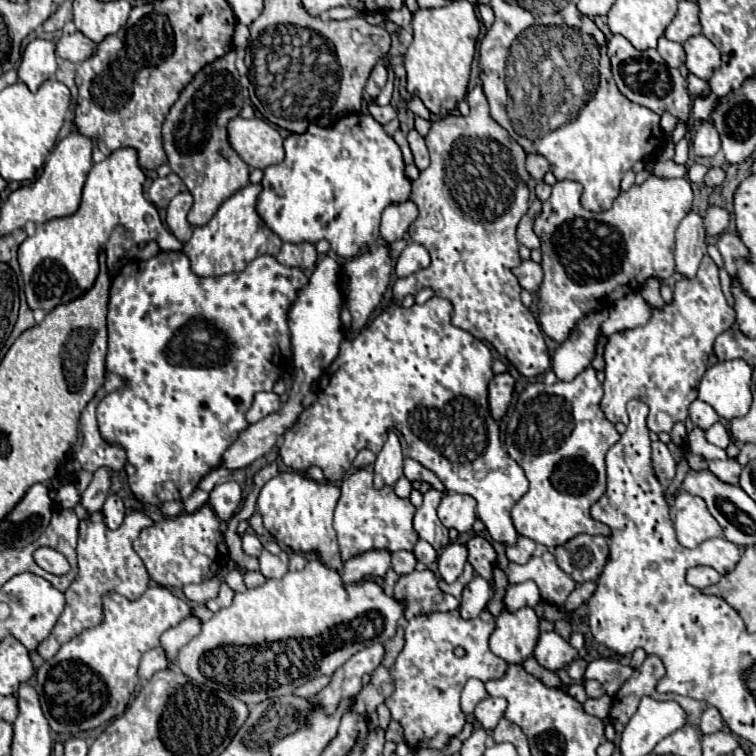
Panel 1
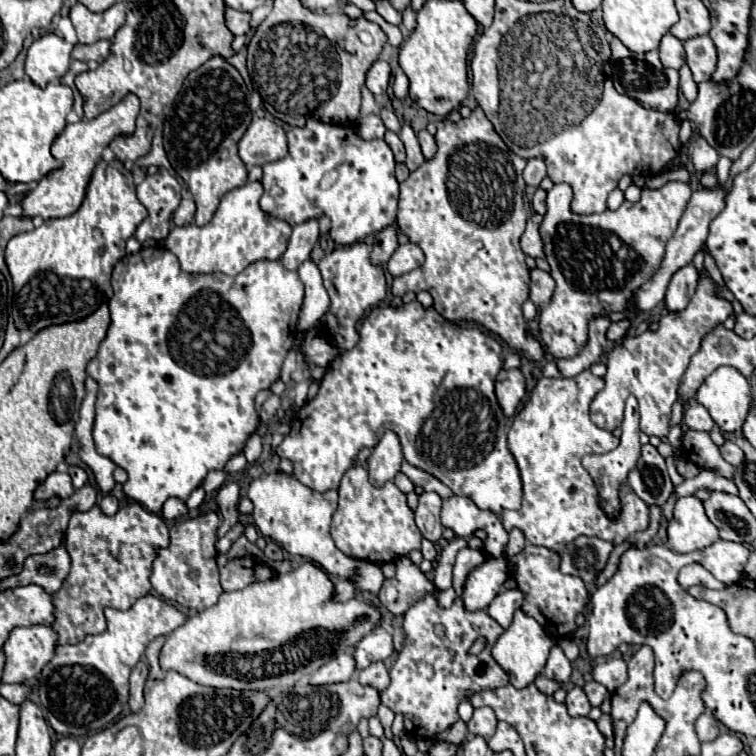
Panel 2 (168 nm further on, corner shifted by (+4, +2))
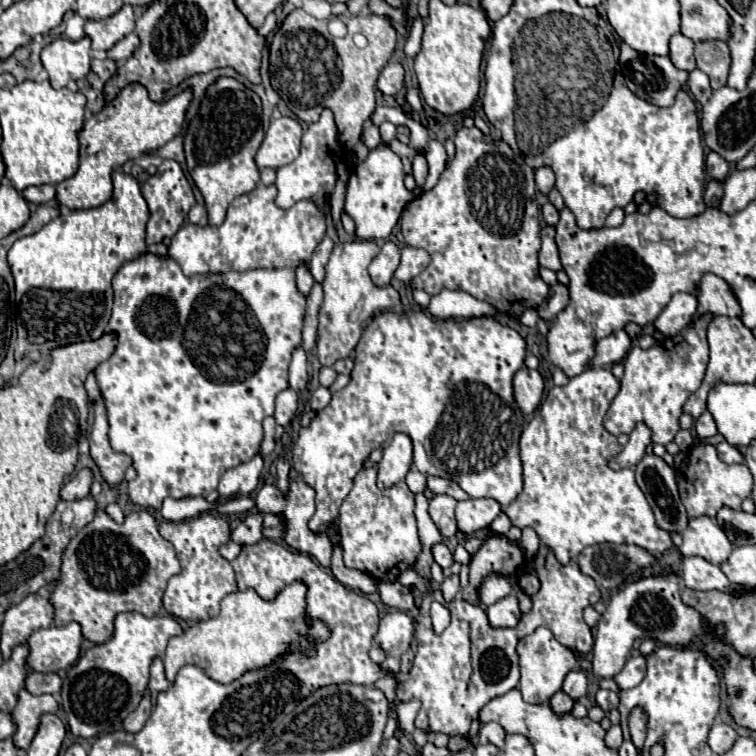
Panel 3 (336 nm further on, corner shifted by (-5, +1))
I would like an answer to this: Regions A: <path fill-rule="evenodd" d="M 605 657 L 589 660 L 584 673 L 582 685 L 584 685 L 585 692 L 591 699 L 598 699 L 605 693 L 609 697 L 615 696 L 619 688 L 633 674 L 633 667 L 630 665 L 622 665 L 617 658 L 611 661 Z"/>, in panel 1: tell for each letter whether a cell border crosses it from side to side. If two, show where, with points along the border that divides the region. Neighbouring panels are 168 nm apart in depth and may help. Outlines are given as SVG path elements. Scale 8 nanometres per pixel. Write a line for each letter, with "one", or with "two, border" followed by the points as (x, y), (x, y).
A: two, border (584, 680), (596, 680), (606, 692)

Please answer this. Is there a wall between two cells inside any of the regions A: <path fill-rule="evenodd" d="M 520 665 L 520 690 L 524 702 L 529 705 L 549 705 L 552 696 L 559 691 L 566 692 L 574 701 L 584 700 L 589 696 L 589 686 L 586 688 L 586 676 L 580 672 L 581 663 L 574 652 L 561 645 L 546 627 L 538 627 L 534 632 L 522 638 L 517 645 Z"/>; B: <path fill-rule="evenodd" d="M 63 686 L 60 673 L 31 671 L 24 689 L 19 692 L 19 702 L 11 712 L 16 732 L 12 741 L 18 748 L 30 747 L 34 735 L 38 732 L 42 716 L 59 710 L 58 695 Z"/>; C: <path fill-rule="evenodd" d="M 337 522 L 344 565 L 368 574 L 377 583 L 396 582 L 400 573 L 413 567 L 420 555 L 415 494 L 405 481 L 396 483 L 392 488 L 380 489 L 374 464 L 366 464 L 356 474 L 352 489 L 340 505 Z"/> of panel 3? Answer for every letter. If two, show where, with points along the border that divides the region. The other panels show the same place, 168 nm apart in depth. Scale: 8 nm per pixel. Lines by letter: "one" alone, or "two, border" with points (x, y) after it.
A: two, border (579, 668), (573, 669), (563, 679), (562, 690)
B: two, border (25, 686), (31, 693), (51, 693), (57, 696)
C: one

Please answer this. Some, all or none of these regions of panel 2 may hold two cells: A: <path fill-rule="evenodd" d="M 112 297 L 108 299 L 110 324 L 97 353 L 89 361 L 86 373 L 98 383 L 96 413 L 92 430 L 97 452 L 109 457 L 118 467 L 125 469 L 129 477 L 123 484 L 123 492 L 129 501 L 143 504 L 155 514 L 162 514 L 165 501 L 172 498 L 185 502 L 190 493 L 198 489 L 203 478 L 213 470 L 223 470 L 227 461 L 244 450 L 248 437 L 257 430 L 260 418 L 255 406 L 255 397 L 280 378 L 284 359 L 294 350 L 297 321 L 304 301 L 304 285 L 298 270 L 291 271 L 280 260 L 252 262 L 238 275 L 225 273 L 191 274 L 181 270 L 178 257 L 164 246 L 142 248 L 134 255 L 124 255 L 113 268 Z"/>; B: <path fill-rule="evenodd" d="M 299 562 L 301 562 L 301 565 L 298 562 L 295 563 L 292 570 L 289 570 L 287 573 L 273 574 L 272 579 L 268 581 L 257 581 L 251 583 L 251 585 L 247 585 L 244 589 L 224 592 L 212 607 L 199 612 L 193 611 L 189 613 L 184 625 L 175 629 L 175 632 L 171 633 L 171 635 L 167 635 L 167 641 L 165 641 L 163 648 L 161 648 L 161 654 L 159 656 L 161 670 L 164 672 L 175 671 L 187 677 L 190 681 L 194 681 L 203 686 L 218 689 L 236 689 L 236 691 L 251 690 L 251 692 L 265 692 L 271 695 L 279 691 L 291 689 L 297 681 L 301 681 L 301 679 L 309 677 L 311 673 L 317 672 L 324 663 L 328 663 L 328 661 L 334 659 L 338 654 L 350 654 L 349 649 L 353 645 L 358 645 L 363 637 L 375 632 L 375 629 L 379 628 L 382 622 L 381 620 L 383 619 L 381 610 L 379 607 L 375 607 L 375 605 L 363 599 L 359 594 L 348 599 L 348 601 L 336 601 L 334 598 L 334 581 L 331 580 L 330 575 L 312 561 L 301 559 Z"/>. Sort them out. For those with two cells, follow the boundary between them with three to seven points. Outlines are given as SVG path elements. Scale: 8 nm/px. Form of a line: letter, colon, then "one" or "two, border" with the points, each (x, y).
A: one
B: one

